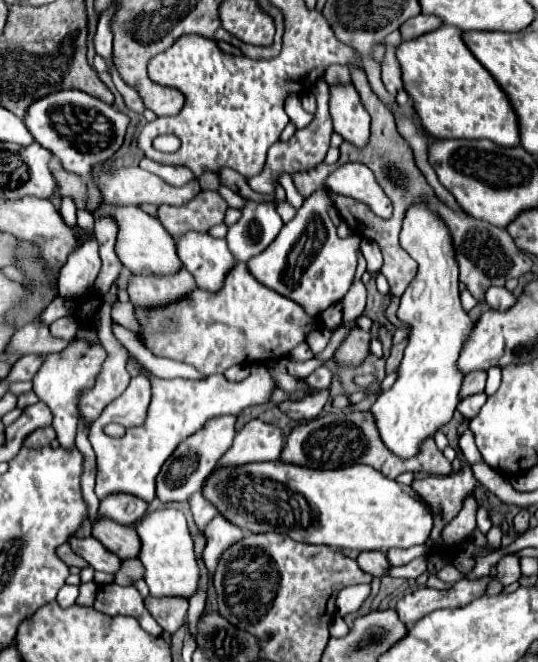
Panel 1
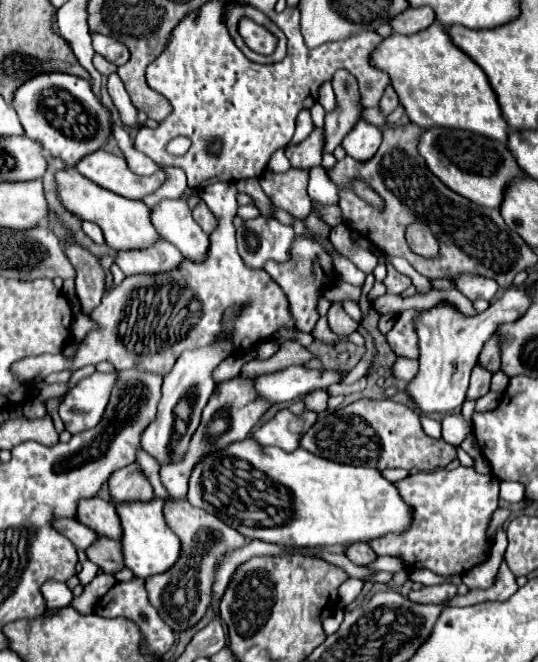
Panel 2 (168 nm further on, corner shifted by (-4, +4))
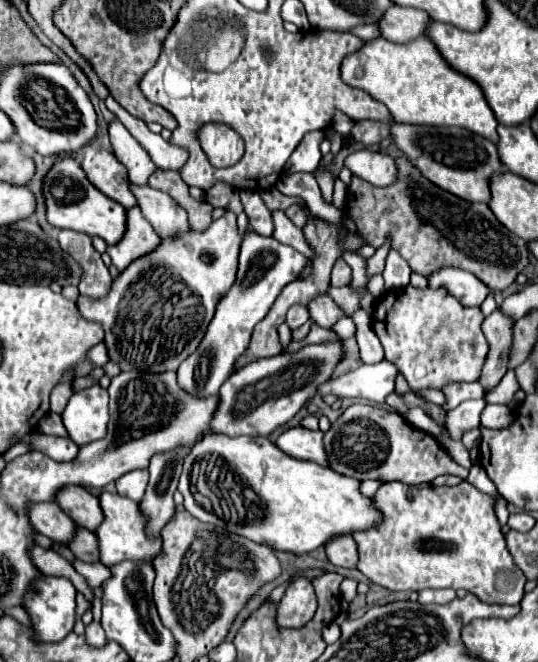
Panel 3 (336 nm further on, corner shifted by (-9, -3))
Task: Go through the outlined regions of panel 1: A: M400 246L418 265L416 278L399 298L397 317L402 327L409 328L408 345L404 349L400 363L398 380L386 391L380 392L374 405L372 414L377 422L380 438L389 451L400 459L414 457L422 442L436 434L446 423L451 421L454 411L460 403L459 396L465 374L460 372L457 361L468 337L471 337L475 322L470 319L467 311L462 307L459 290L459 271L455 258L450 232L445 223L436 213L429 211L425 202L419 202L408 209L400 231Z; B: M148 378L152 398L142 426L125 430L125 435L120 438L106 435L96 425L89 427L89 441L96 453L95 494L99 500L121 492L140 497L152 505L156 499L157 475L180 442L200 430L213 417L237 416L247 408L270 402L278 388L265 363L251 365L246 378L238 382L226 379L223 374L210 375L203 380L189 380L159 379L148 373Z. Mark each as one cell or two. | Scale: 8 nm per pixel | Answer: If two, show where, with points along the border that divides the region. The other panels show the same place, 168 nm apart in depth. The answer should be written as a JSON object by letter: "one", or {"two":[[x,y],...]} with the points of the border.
{"A":"one","B":"one"}

